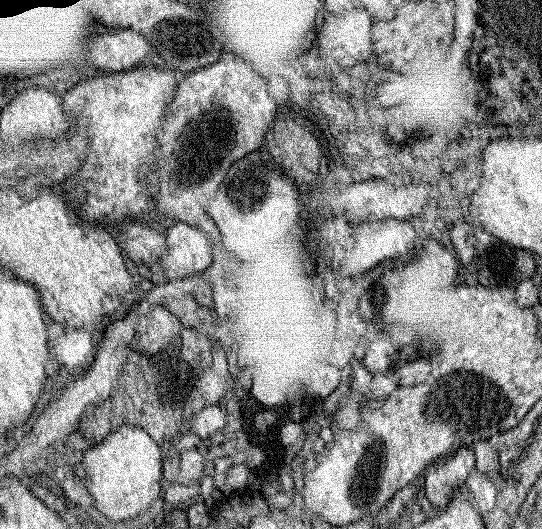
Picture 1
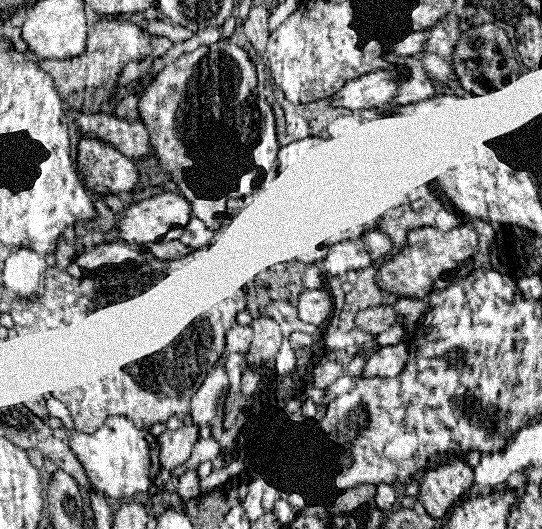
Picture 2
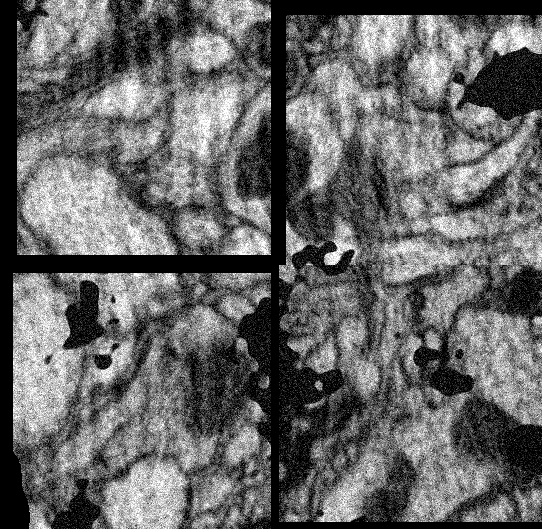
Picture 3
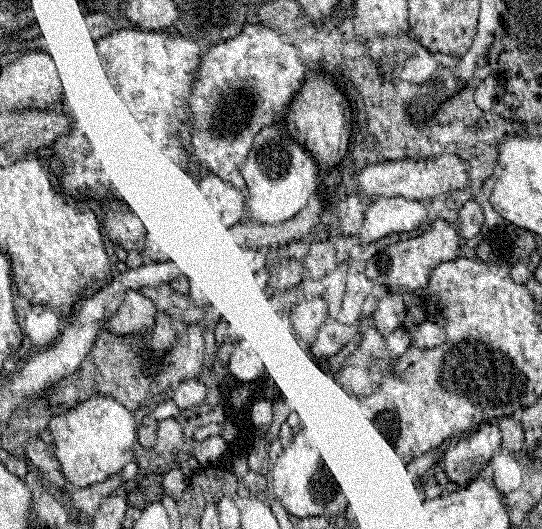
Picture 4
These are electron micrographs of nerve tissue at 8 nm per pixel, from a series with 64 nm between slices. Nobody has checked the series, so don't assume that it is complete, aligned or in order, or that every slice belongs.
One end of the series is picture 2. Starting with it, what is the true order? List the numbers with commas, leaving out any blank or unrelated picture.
2, 3, 1, 4

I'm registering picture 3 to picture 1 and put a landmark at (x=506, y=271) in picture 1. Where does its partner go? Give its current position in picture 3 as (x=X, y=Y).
(x=527, y=300)

